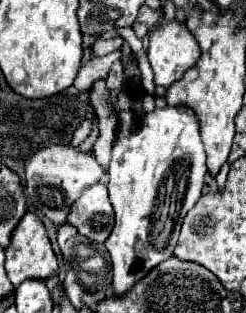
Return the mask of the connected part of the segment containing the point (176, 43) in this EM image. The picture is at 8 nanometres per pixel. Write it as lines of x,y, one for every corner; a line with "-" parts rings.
177,20
157,26
149,34
149,64
155,72
157,86
171,86
185,70
199,60
199,44
191,32

